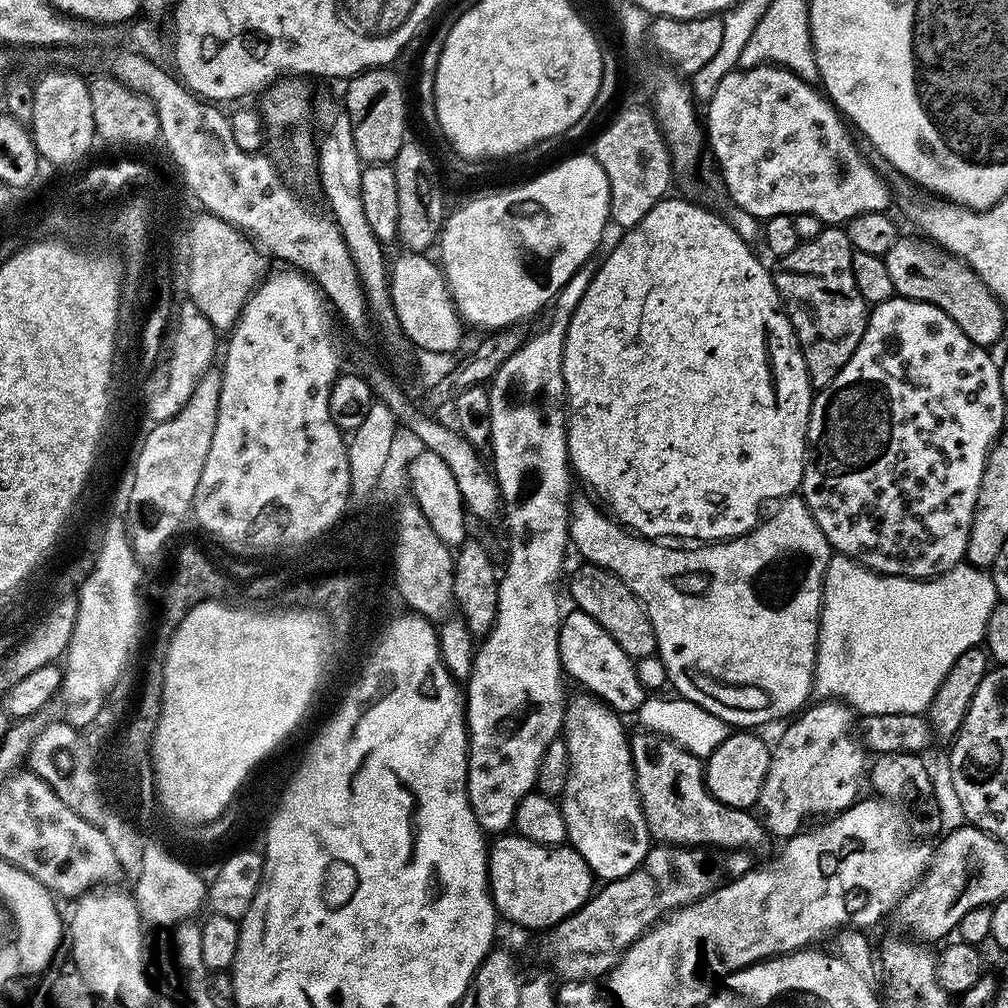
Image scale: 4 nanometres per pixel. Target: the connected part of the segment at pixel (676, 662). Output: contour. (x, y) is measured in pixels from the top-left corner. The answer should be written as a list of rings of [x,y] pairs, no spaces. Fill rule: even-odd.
[[[793,494],[785,496],[779,501],[776,513],[756,525],[746,536],[738,536],[727,546],[700,546],[698,550],[682,550],[660,546],[657,541],[646,539],[638,534],[627,534],[617,521],[614,521],[606,512],[600,512],[595,504],[588,498],[572,497],[569,500],[569,539],[574,548],[590,562],[597,564],[597,569],[605,573],[617,576],[619,580],[625,580],[632,587],[632,591],[641,597],[652,615],[652,625],[656,631],[656,643],[658,655],[665,664],[667,671],[667,683],[681,699],[692,701],[704,708],[711,709],[714,700],[726,707],[732,708],[724,714],[725,721],[738,726],[760,726],[786,716],[791,717],[799,713],[809,703],[808,695],[814,692],[816,679],[816,649],[820,646],[820,613],[824,607],[824,577],[828,565],[834,556],[834,549],[828,543],[826,534],[818,526],[818,522],[812,517],[812,509],[804,501],[803,495]]]

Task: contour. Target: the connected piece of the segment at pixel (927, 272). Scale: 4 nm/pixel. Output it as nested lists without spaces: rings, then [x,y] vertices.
[[[924,242],[920,245],[921,254],[914,260],[914,276],[900,273],[896,278],[896,293],[909,300],[926,301],[942,309],[948,317],[954,318],[960,328],[975,344],[983,348],[993,347],[1004,330],[1005,307],[989,291],[979,275],[970,269],[960,258],[952,255],[940,245]]]

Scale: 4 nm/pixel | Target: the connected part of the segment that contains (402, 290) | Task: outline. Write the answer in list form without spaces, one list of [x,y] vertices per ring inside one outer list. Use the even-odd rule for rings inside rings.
[[[400,250],[396,257],[391,257],[388,274],[390,298],[393,299],[394,311],[409,345],[412,343],[414,349],[421,352],[442,351],[452,354],[461,347],[466,337],[465,325],[456,308],[456,301],[452,299],[443,268],[430,257],[422,252],[407,250]]]

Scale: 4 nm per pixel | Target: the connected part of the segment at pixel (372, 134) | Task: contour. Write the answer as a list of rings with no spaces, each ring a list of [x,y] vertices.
[[[391,67],[368,68],[347,81],[348,89],[342,105],[348,112],[353,127],[354,149],[365,165],[391,165],[398,150],[402,150],[408,128],[408,100],[404,97],[404,84],[392,73]]]

